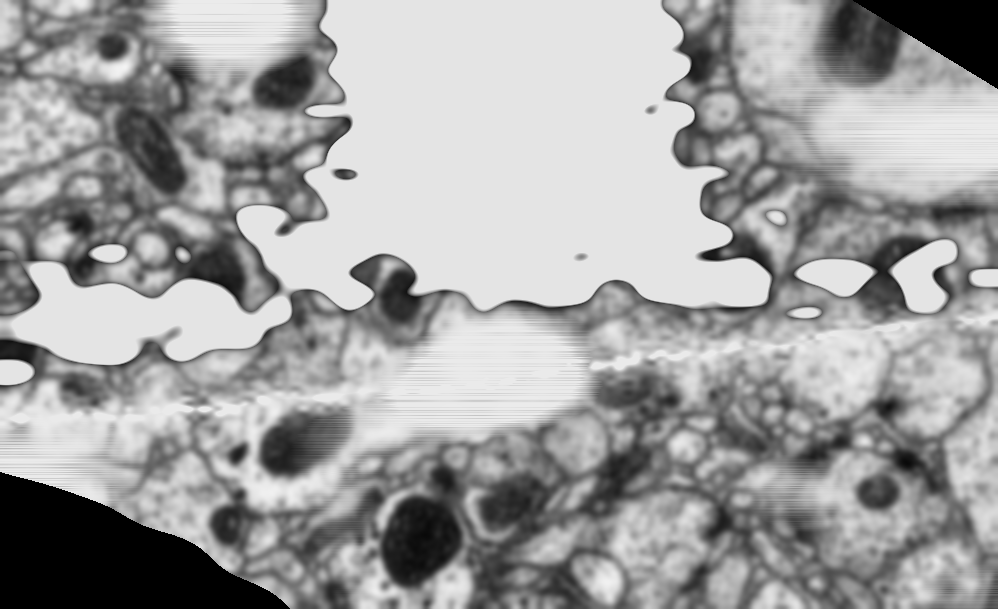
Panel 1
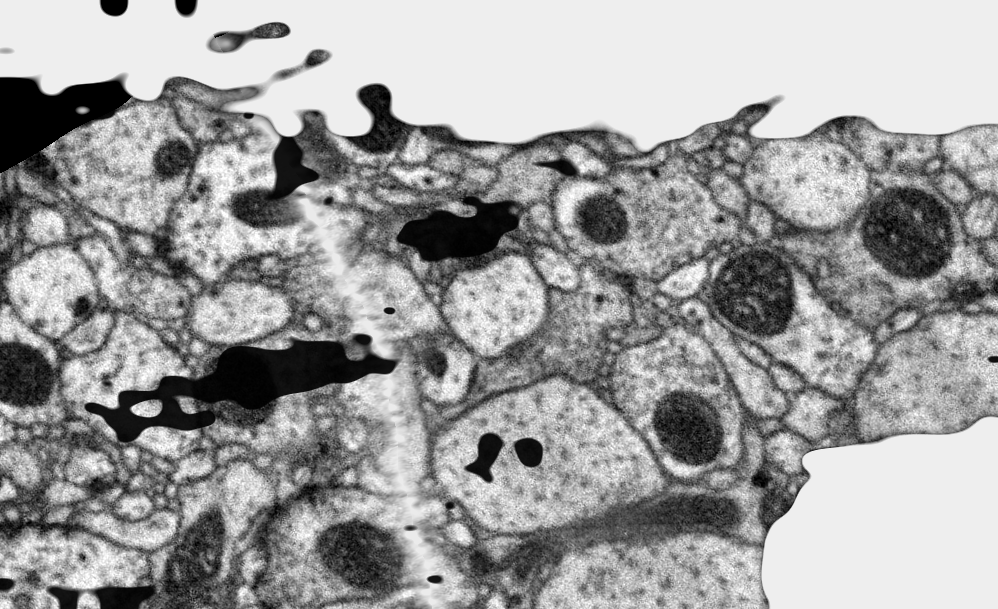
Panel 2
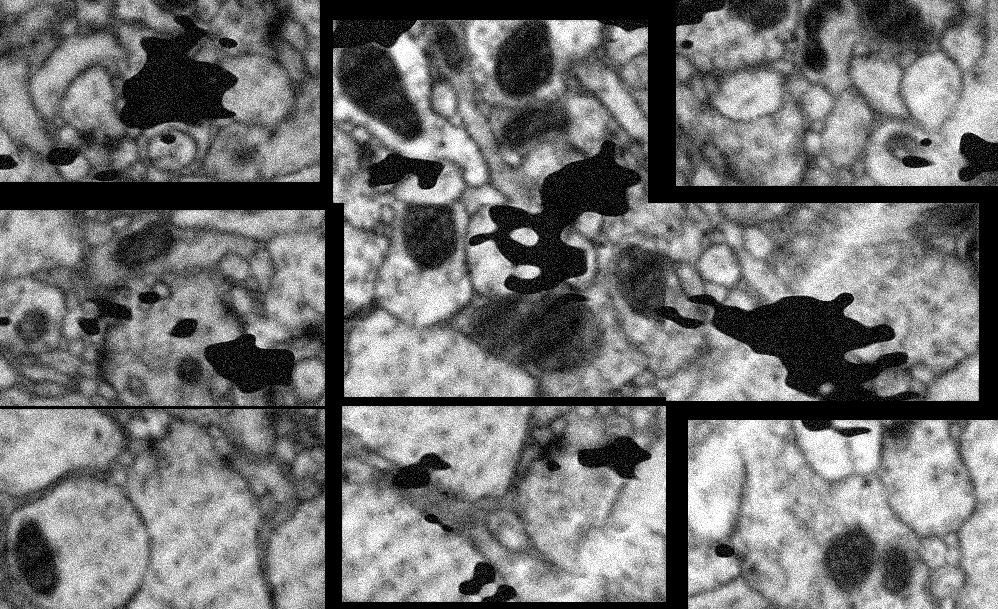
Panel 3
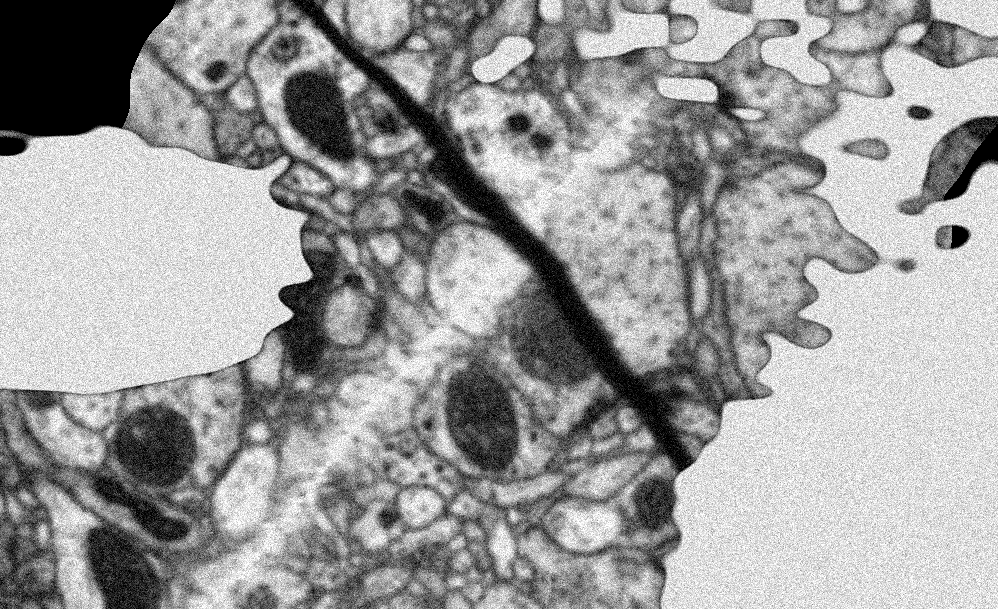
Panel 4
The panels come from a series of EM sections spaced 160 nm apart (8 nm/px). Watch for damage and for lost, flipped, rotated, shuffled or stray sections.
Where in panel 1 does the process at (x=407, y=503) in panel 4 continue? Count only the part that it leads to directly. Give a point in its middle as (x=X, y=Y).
(x=684, y=445)

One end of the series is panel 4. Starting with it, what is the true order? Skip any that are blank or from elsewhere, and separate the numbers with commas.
4, 3, 1, 2

